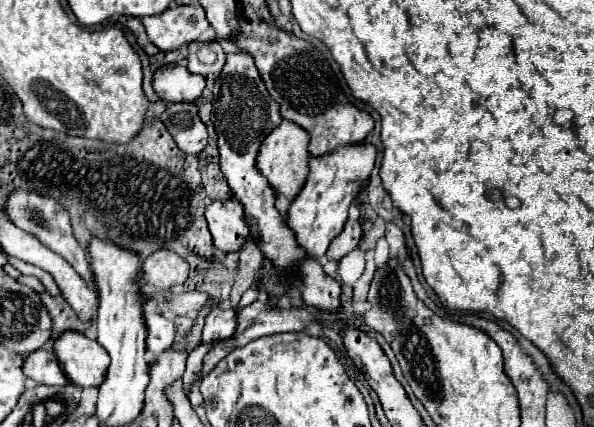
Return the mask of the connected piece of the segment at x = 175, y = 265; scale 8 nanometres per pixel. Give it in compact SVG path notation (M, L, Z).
M155 251L143 263L143 275L139 275L139 287L155 287L159 291L169 291L183 285L189 273L189 265L183 257L173 251Z

